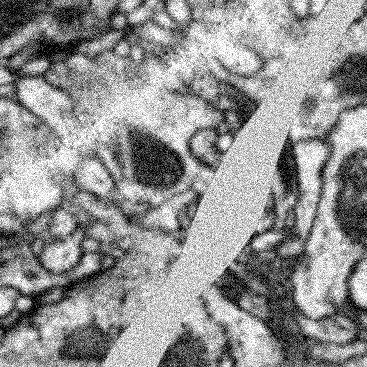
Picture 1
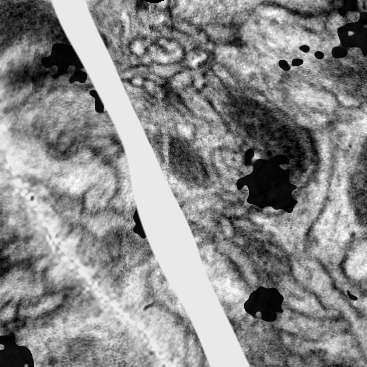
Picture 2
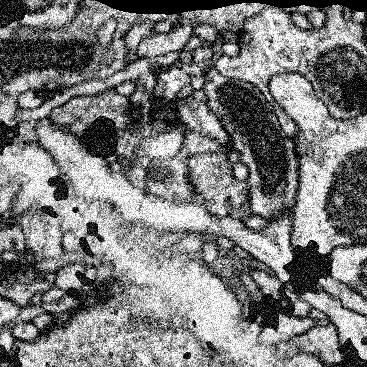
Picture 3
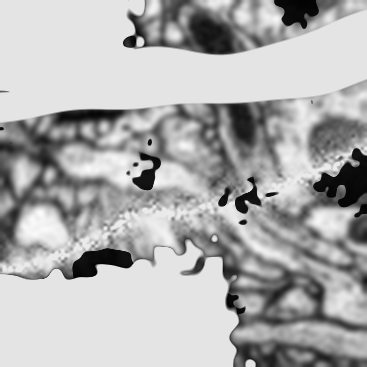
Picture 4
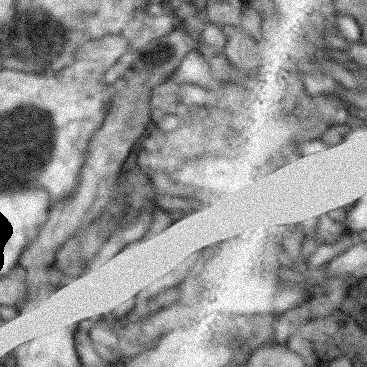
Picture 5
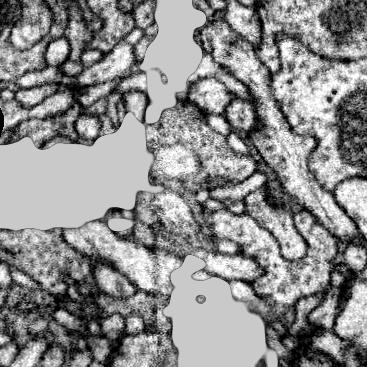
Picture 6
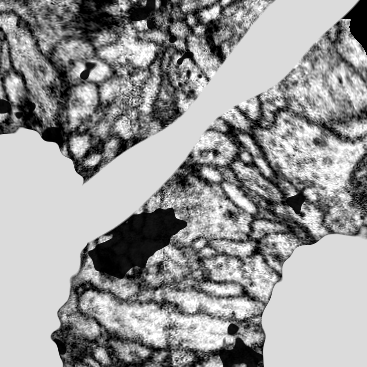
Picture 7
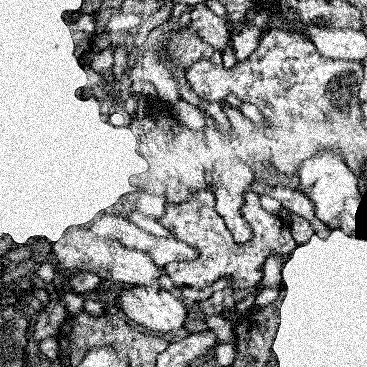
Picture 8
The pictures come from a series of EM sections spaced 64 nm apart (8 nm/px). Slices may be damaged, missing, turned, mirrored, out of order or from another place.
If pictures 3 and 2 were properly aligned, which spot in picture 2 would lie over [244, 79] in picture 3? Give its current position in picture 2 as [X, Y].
[238, 80]

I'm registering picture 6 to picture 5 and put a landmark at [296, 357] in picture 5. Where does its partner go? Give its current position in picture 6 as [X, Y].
[136, 339]

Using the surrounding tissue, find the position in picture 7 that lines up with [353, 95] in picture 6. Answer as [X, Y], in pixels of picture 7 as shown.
[365, 168]

